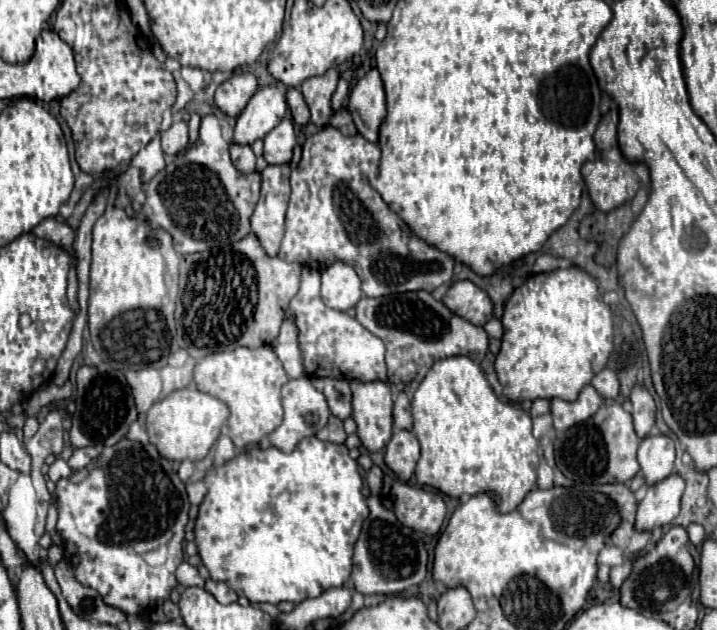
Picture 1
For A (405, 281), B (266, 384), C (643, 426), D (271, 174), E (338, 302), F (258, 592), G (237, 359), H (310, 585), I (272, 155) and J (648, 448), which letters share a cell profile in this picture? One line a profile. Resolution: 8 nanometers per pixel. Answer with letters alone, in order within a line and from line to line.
A
B G
C
D
E
F H
I
J

